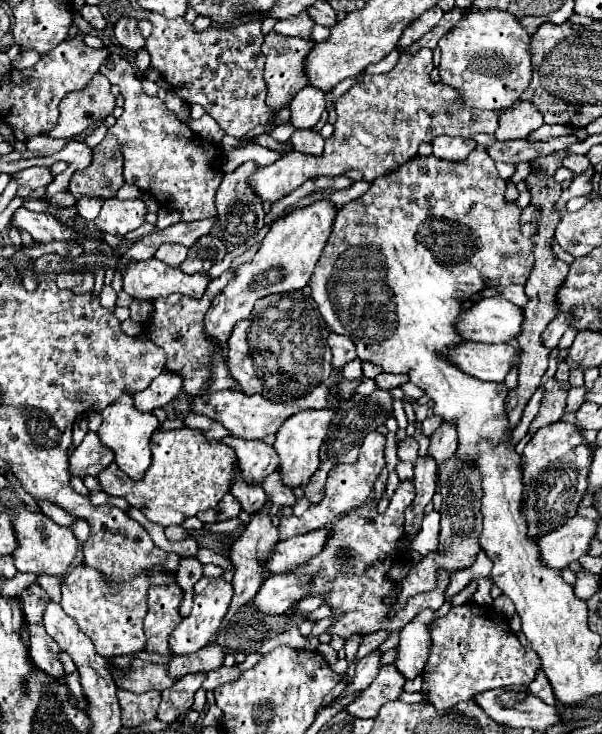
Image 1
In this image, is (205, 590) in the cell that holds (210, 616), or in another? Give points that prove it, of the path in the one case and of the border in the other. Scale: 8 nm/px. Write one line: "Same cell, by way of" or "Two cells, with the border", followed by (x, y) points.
Same cell, by way of (209, 603)

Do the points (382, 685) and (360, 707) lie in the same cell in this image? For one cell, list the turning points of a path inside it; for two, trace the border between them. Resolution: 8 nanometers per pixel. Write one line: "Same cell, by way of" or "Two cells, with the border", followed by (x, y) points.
Same cell, by way of (367, 694)

